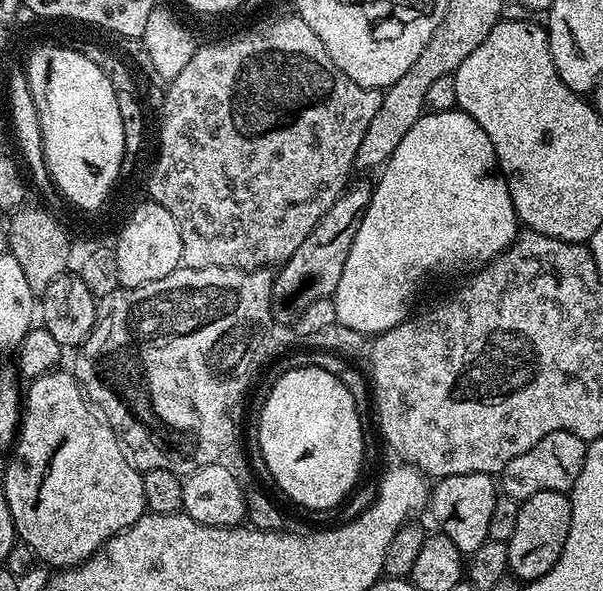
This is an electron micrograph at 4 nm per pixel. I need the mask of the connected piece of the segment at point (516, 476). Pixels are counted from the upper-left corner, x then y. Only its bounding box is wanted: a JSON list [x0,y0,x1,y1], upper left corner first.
[500,432,587,501]

